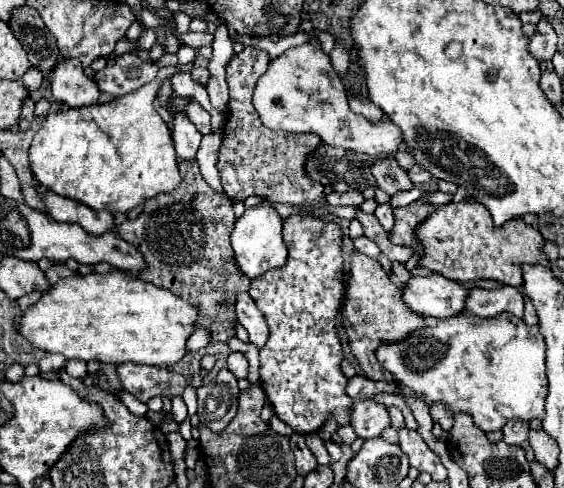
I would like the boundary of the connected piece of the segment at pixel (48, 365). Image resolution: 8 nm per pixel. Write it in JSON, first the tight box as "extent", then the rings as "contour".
{"extent":[38,352,66,372],"contour":[[[48,352],[48,354],[38,362],[38,368],[40,368],[40,372],[56,372],[56,370],[64,368],[64,364],[66,364],[64,356],[60,356],[60,354],[50,354],[50,352]]]}

